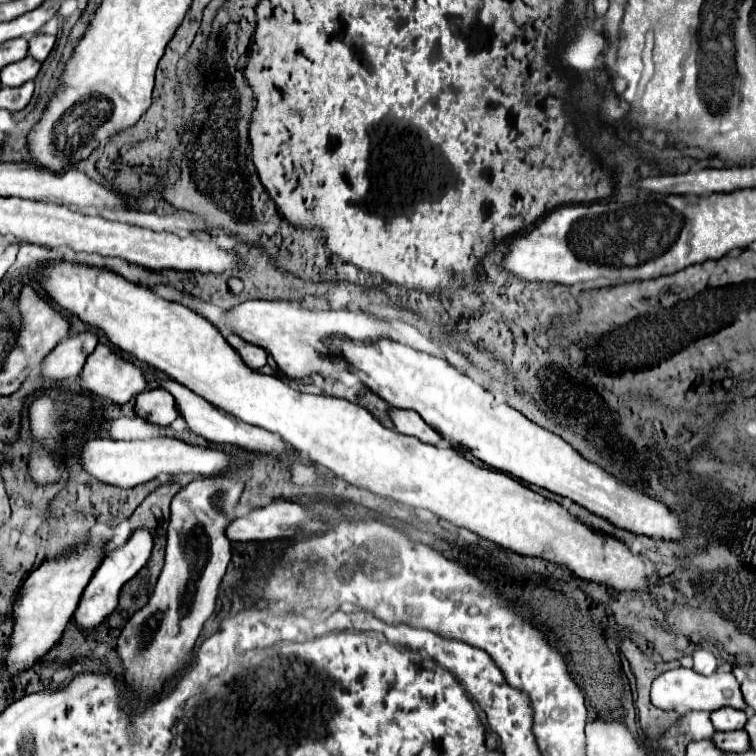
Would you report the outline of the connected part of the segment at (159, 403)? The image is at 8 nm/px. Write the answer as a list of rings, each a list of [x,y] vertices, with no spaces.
[[[162,387],[142,391],[136,397],[134,411],[138,417],[146,419],[152,425],[160,425],[160,427],[168,427],[178,417],[176,403],[174,403],[172,395]]]

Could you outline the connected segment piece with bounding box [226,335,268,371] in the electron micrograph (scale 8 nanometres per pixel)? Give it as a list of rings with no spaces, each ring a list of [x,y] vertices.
[[[228,335],[228,337],[226,337],[226,341],[228,341],[228,343],[230,343],[238,353],[240,353],[240,357],[244,359],[244,363],[246,363],[250,369],[260,371],[260,369],[266,365],[268,353],[266,353],[262,347],[252,345],[252,343],[248,343],[248,341],[240,339],[238,335]]]

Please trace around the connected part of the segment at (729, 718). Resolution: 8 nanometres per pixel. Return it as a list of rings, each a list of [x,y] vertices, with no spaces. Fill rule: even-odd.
[[[722,707],[722,711],[712,711],[712,723],[716,731],[736,731],[744,729],[748,717],[744,711],[732,709],[732,707]]]

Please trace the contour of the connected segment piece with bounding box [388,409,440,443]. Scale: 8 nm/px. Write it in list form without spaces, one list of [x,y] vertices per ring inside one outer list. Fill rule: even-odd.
[[[390,409],[388,411],[394,427],[398,433],[404,433],[404,435],[412,435],[412,437],[418,437],[420,441],[424,443],[436,443],[440,439],[440,435],[428,427],[420,415],[416,415],[416,411],[400,411],[400,409]]]

